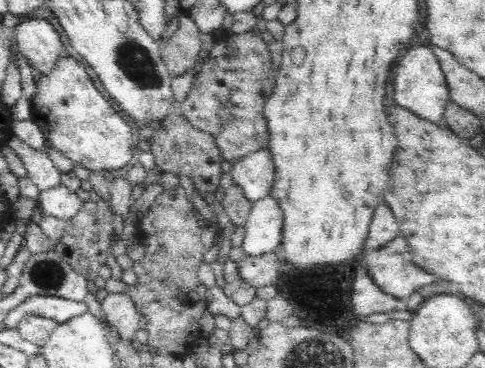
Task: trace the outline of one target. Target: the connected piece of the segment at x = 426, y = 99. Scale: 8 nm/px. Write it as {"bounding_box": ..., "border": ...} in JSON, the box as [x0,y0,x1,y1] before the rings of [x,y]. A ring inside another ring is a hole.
{"bounding_box":[393,46,449,125],"border":[[[426,46],[410,48],[398,58],[395,74],[393,76],[394,96],[399,107],[411,110],[420,118],[429,120],[437,125],[444,123],[443,116],[449,98],[449,88],[446,84],[444,73],[440,68],[440,63],[434,55],[434,51]]]}

